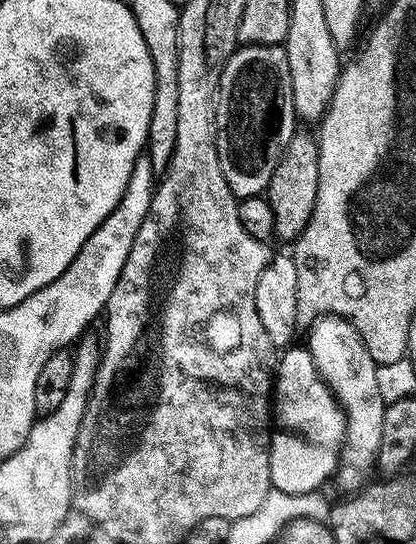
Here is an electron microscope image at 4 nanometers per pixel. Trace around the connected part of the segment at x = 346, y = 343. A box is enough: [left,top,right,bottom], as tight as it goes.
[305,315,385,493]

